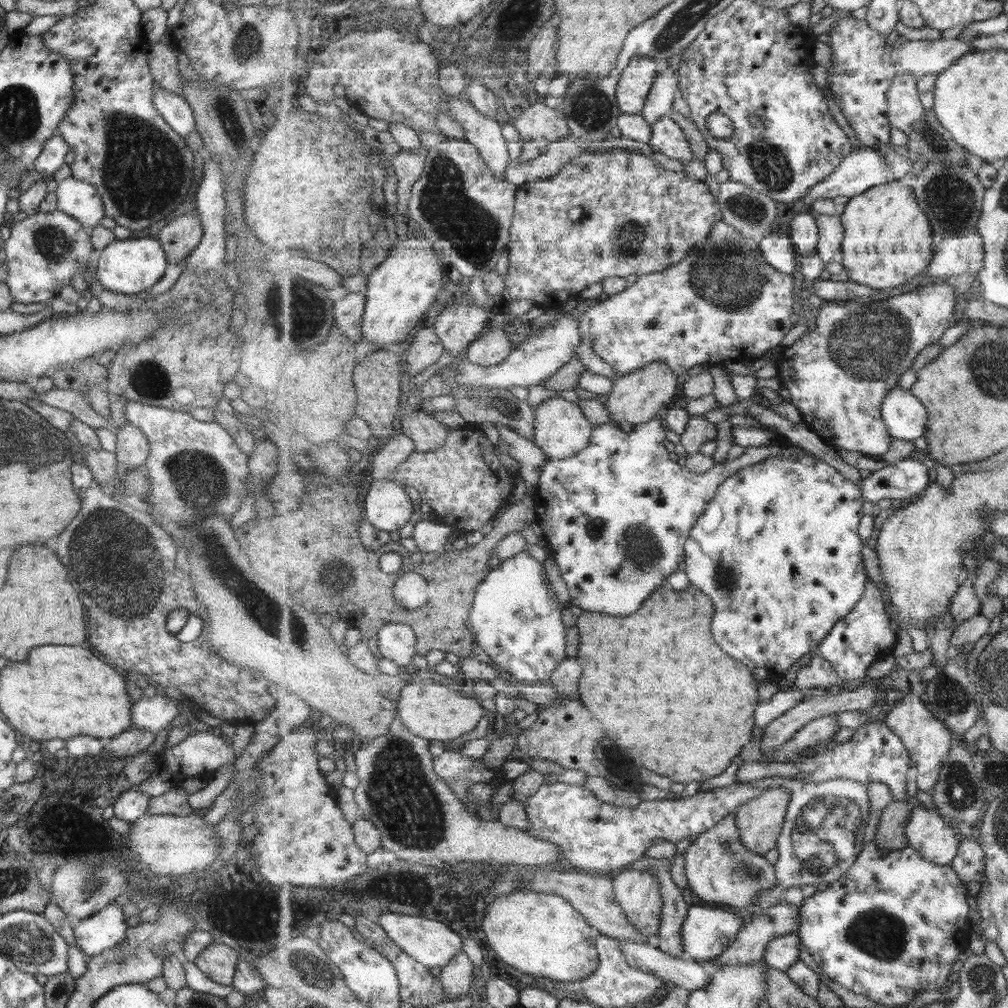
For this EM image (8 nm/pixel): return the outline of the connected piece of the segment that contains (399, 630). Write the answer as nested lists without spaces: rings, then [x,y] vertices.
[[[402,623],[385,624],[378,632],[378,648],[382,656],[399,667],[413,664],[418,644],[414,628]]]

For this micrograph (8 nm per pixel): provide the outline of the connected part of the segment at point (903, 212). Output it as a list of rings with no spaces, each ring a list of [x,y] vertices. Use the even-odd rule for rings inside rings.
[[[911,180],[893,181],[869,188],[865,193],[852,197],[847,202],[841,215],[845,227],[842,265],[848,270],[850,280],[876,290],[885,290],[903,286],[905,282],[929,270],[935,254],[931,246],[933,229],[929,224],[929,218],[921,212],[920,204],[917,202]]]

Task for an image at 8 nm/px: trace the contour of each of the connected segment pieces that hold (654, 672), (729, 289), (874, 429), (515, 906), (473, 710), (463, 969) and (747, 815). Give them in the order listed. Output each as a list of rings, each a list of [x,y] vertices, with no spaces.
[[[663,584],[659,587],[659,590],[655,591],[655,594],[641,606],[639,614],[631,614],[631,618],[615,618],[615,616],[609,616],[609,614],[595,614],[590,611],[578,611],[577,615],[577,627],[580,633],[580,649],[577,658],[579,662],[583,662],[583,678],[581,678],[581,688],[579,688],[579,694],[583,698],[583,704],[599,718],[605,722],[605,730],[611,732],[615,736],[615,730],[619,732],[657,732],[657,738],[655,742],[651,742],[649,746],[643,746],[643,748],[621,748],[621,754],[629,754],[633,758],[633,762],[637,766],[645,766],[649,770],[655,770],[657,774],[661,776],[667,776],[671,780],[680,782],[684,785],[693,780],[703,783],[714,776],[723,774],[729,765],[731,760],[735,756],[741,754],[743,746],[749,744],[753,739],[753,728],[757,727],[755,708],[758,708],[758,704],[761,702],[758,686],[760,681],[754,677],[754,674],[749,670],[749,667],[745,666],[741,662],[731,658],[729,654],[725,654],[721,650],[721,646],[715,644],[713,640],[713,634],[711,634],[711,626],[714,621],[715,606],[711,598],[702,590],[699,590],[695,585],[690,585],[687,590],[676,591],[669,587],[667,584]]]
[[[722,219],[716,222],[710,237],[691,250],[689,257],[683,259],[681,263],[672,265],[669,269],[662,270],[661,272],[640,275],[637,281],[623,292],[610,295],[609,298],[601,299],[601,302],[588,307],[588,311],[585,311],[578,318],[579,328],[581,334],[584,335],[584,340],[588,341],[594,348],[594,351],[603,360],[606,360],[621,377],[631,374],[640,368],[643,369],[644,366],[652,364],[652,362],[666,362],[674,370],[675,374],[680,378],[685,378],[685,371],[693,368],[693,366],[697,366],[697,364],[708,365],[733,360],[747,365],[757,360],[757,358],[764,357],[771,348],[781,345],[781,342],[787,336],[787,332],[791,330],[791,327],[794,326],[797,320],[793,314],[793,304],[795,304],[793,290],[795,290],[793,276],[777,270],[767,263],[760,244],[756,240],[745,238],[736,226],[731,226],[726,220]]]
[[[947,282],[927,284],[922,287],[917,287],[912,291],[901,293],[899,296],[889,297],[889,300],[877,301],[877,304],[867,312],[867,306],[865,304],[857,304],[857,300],[847,300],[845,306],[841,304],[825,303],[816,318],[816,329],[811,332],[805,332],[799,337],[792,345],[789,345],[782,356],[777,361],[777,378],[781,384],[788,390],[791,395],[791,403],[798,409],[801,414],[801,420],[805,421],[813,432],[816,432],[827,444],[838,449],[849,450],[849,452],[858,452],[867,457],[874,459],[883,458],[886,452],[889,452],[891,443],[894,441],[891,436],[890,430],[883,420],[882,407],[883,401],[887,395],[890,394],[890,390],[893,390],[899,384],[901,376],[912,368],[915,357],[926,349],[928,346],[934,345],[945,334],[948,328],[951,328],[955,323],[955,304],[959,300],[959,295],[956,290]]]
[[[521,890],[496,897],[482,918],[487,943],[503,962],[535,976],[570,983],[596,972],[599,953],[596,938],[600,931],[558,894]]]
[[[420,671],[417,680],[406,683],[398,702],[397,718],[407,725],[411,733],[415,733],[421,738],[427,738],[427,741],[455,740],[463,734],[475,730],[483,716],[490,716],[478,699],[467,697],[460,691],[447,688],[445,682],[446,680],[439,677],[434,671]]]
[[[464,951],[458,952],[451,962],[442,968],[439,977],[450,994],[450,1001],[461,995],[467,995],[473,979],[479,978],[479,976],[473,976],[475,970],[479,970],[479,968],[475,968],[475,964],[469,960],[469,956]]]
[[[769,787],[761,796],[741,805],[736,812],[736,823],[744,845],[757,854],[767,854],[778,848],[791,795],[783,788]]]

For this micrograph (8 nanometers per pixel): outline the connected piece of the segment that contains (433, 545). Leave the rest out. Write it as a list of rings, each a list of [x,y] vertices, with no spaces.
[[[423,516],[422,520],[415,524],[412,537],[416,540],[418,550],[425,558],[430,558],[442,553],[443,546],[451,542],[454,531],[452,526],[429,521]]]

